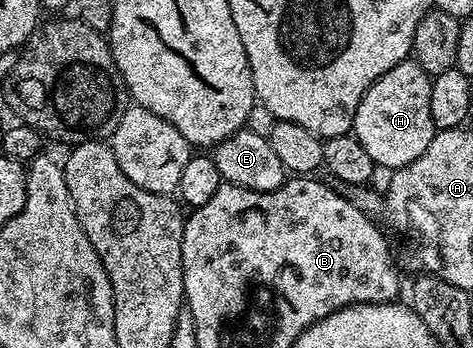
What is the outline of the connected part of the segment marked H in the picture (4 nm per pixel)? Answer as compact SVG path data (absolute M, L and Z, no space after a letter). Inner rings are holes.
M407 60L388 68L364 92L354 117L355 138L364 144L364 152L372 156L375 167L387 166L387 171L399 170L401 166L412 164L416 156L424 156L428 144L432 144L435 128L432 124L431 75L424 72L420 63Z

